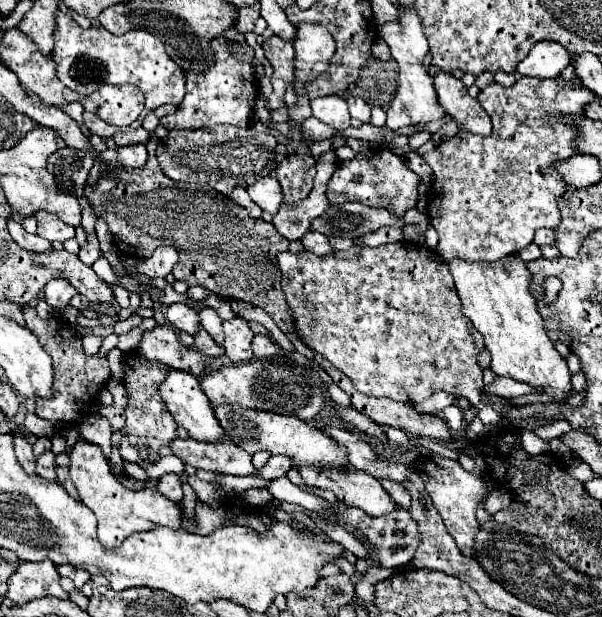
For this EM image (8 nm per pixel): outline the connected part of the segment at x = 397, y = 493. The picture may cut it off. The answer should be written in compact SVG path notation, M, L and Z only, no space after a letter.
M381 479L381 485L383 485L385 491L393 497L393 501L397 501L401 507L409 507L411 497L409 497L409 493L407 493L401 485L397 485L395 481L389 481L389 479Z

